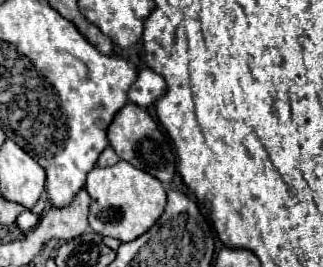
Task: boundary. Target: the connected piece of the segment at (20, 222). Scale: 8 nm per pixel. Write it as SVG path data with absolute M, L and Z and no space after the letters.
M25 210L25 212L21 212L21 214L17 216L17 226L19 226L21 230L31 230L37 222L39 222L39 216L37 216L35 212L31 212L31 210Z

